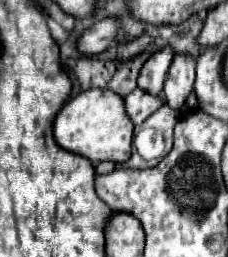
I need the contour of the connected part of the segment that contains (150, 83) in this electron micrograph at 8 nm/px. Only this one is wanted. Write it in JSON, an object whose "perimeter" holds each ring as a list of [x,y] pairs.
{"perimeter":[[[170,47],[154,53],[142,67],[140,75],[138,75],[138,87],[154,97],[162,95],[162,87],[164,87],[164,79],[168,73],[168,67],[172,63],[174,53],[170,51]]]}

